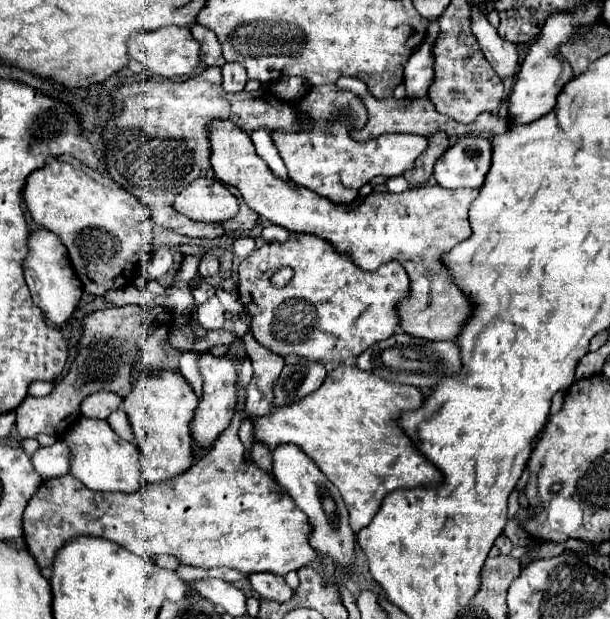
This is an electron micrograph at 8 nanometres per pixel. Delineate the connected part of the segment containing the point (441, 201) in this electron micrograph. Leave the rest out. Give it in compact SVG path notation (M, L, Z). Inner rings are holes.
M213 121L209 131L215 177L225 185L237 187L253 211L289 231L325 237L339 251L351 253L353 261L365 271L373 271L387 261L399 261L411 279L411 293L399 305L403 331L429 341L453 341L459 337L475 305L469 295L453 283L441 257L471 235L469 205L477 199L479 189L425 185L403 193L371 193L349 205L335 205L311 189L275 177L267 163L255 153L251 137L231 121Z

